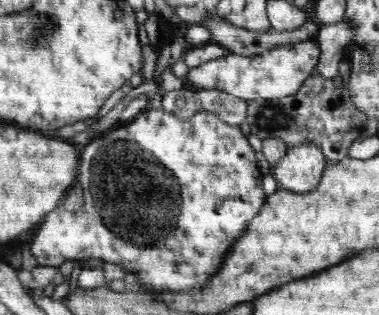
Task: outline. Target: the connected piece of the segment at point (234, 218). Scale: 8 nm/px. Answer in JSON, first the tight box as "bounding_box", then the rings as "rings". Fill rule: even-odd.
{"bounding_box":[28,102,267,295],"rings":[[[201,102],[196,106],[195,114],[191,117],[177,119],[165,119],[163,125],[165,133],[161,133],[161,121],[157,121],[157,111],[147,108],[143,110],[133,123],[117,131],[108,131],[101,139],[93,138],[83,147],[79,157],[79,175],[78,182],[84,188],[84,205],[81,211],[67,211],[65,208],[58,207],[55,211],[47,214],[45,221],[42,221],[39,230],[28,247],[34,253],[35,259],[39,266],[60,266],[67,259],[73,261],[85,259],[102,259],[105,262],[111,262],[122,265],[126,273],[136,272],[140,291],[147,292],[151,295],[157,292],[167,290],[171,292],[184,292],[190,290],[193,286],[204,284],[222,264],[222,259],[226,251],[232,246],[232,243],[245,231],[250,221],[258,215],[259,209],[265,204],[267,196],[262,186],[263,173],[258,165],[255,152],[247,141],[247,138],[239,126],[231,126],[229,122],[223,121],[213,111],[203,108]],[[179,137],[189,137],[195,141],[169,141],[169,139],[179,139]]]}

